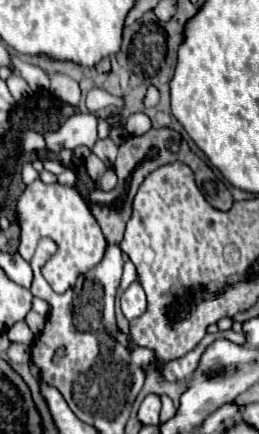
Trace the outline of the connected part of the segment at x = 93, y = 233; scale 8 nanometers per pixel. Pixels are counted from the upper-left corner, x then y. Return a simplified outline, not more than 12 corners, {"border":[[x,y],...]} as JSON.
{"border":[[27,185],[17,203],[19,255],[37,241],[59,251],[43,267],[65,293],[107,241],[76,187]]}

